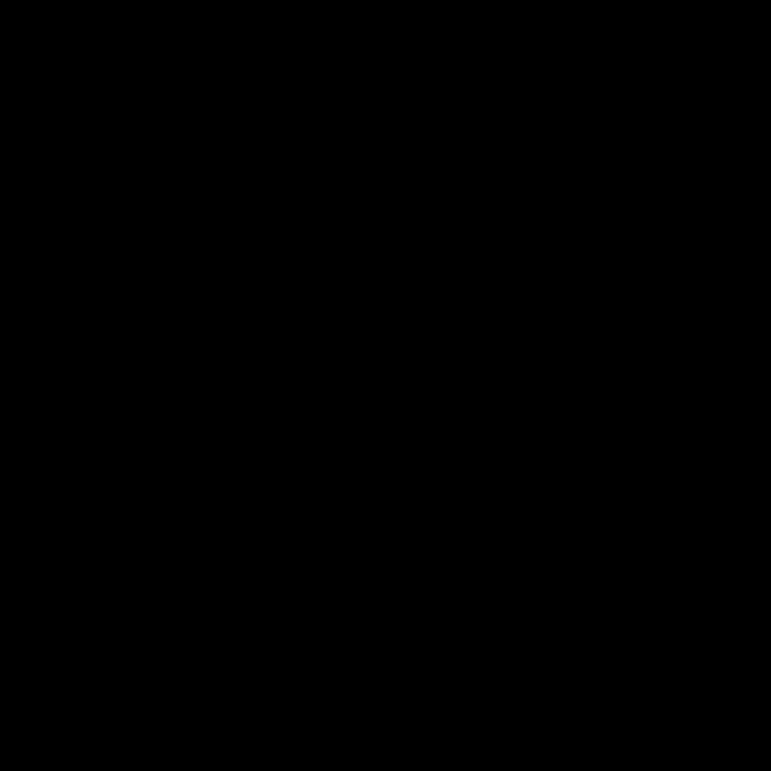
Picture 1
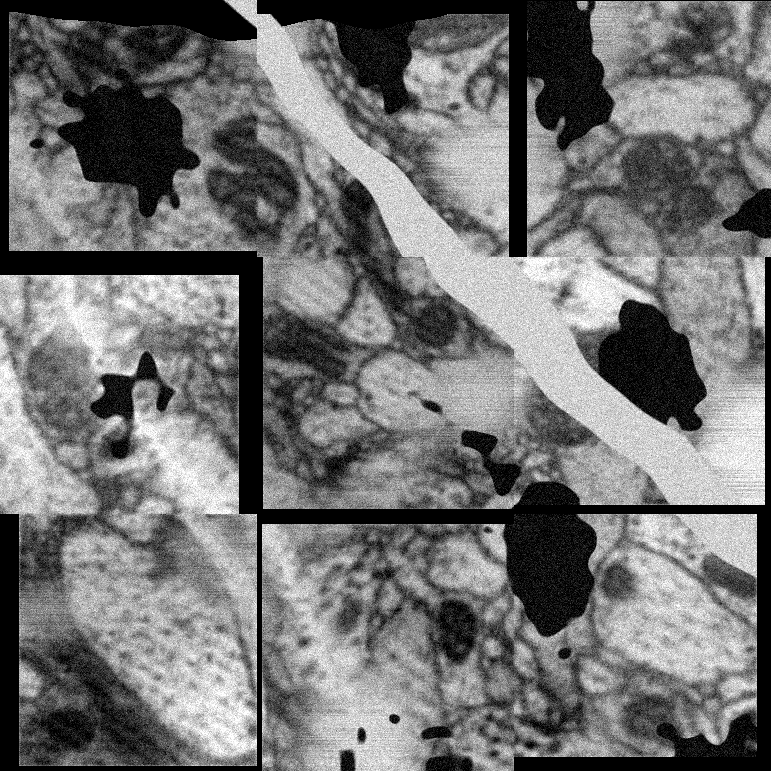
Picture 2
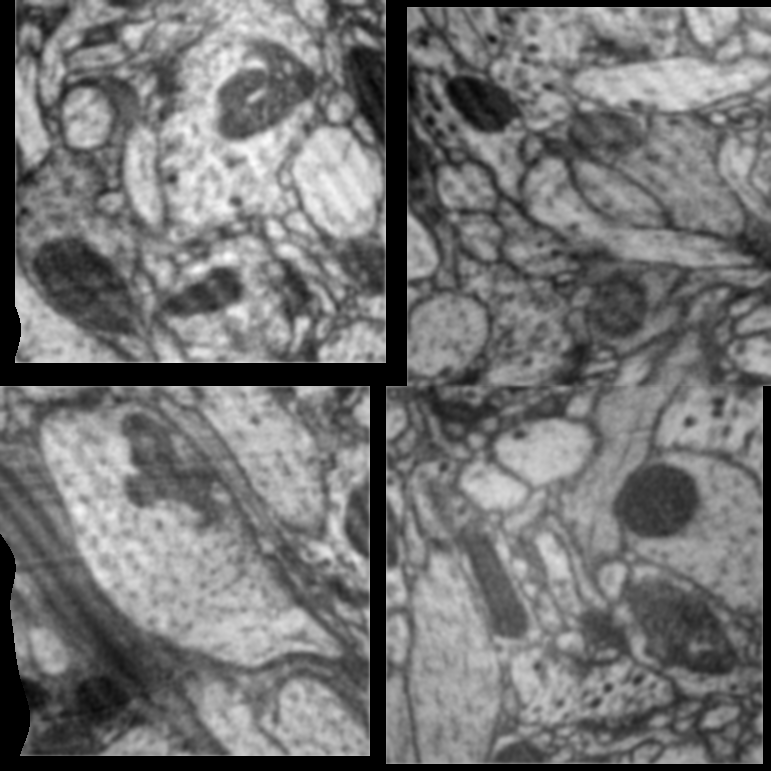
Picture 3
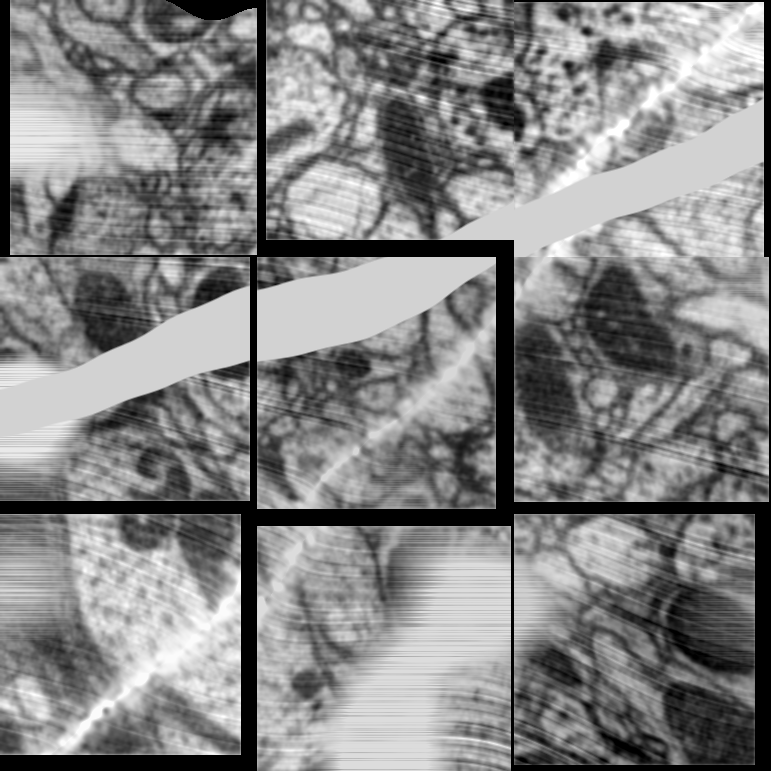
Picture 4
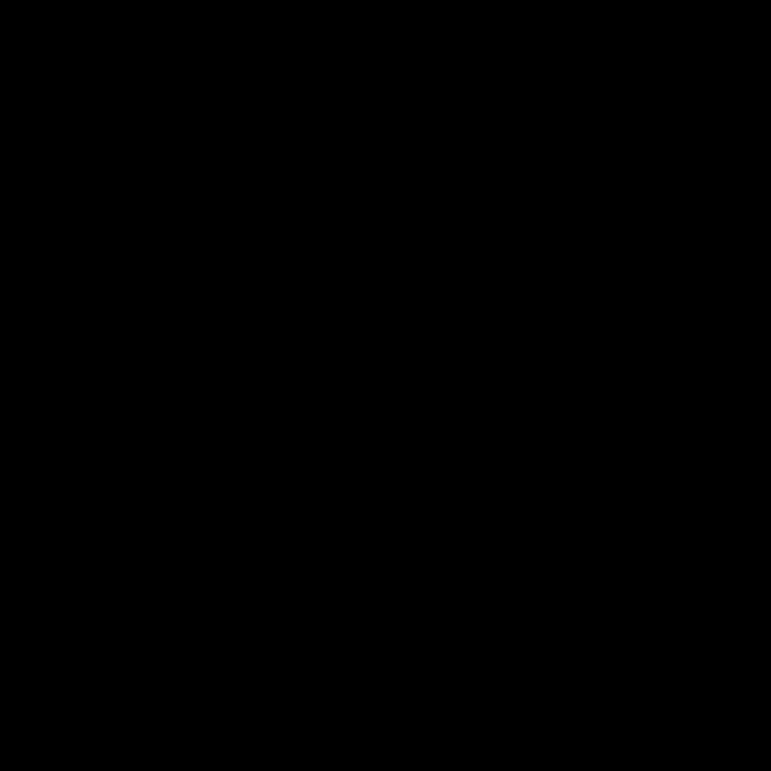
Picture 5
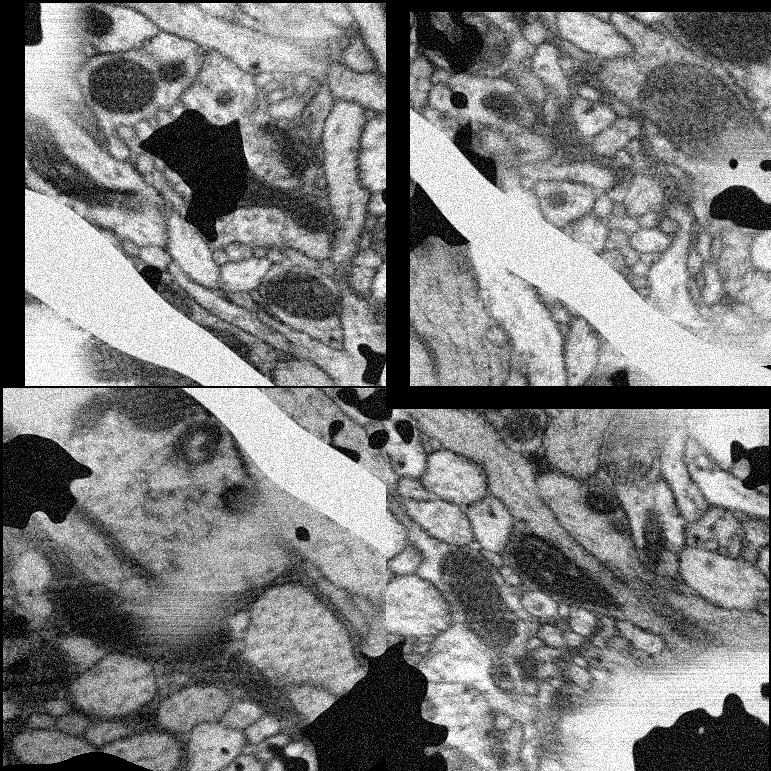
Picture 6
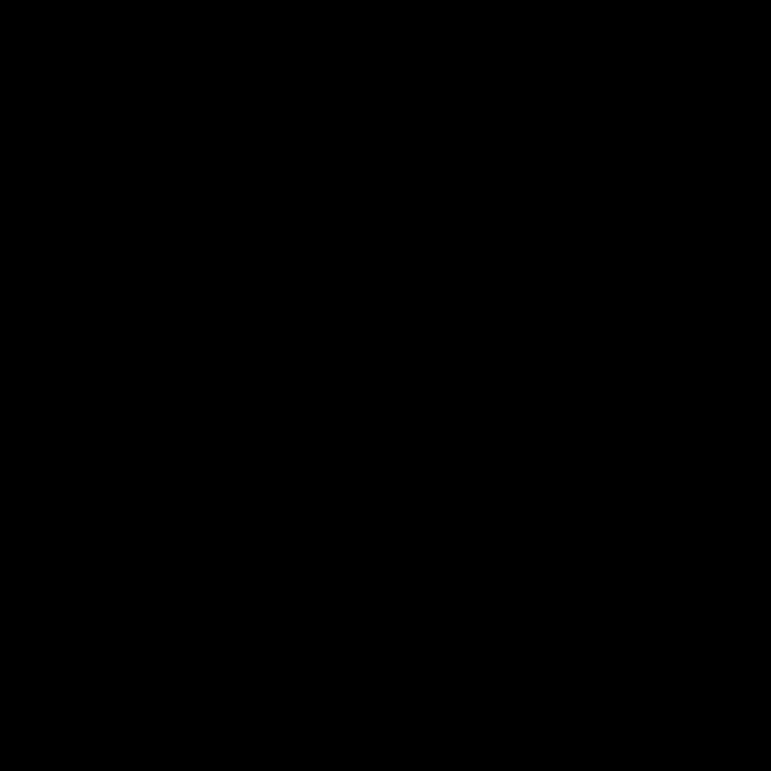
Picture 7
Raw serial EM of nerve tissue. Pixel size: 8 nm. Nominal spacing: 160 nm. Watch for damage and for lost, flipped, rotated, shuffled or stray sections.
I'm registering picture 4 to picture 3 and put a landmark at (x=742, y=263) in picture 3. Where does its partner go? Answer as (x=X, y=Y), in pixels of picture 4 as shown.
(x=744, y=336)

